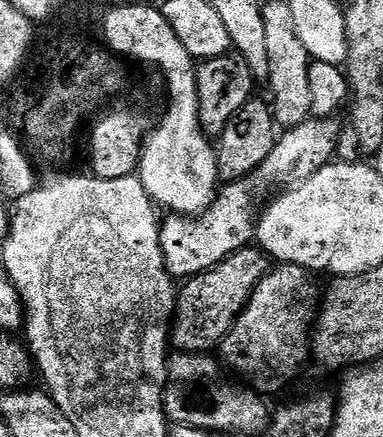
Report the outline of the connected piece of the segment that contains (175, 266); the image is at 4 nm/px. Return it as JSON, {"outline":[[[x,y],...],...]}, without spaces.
{"outline":[[[309,117],[307,122],[297,126],[287,127],[277,137],[274,148],[270,156],[252,173],[250,180],[232,180],[227,183],[228,186],[219,191],[216,197],[212,199],[211,206],[199,216],[185,216],[182,214],[169,213],[168,219],[159,223],[160,229],[160,248],[164,257],[164,267],[168,269],[169,274],[176,280],[187,280],[196,274],[206,272],[214,268],[222,260],[226,260],[234,252],[245,249],[253,241],[256,224],[258,221],[257,211],[252,211],[256,206],[256,194],[263,190],[268,190],[271,186],[280,186],[276,188],[288,188],[297,182],[311,176],[314,172],[321,170],[323,166],[329,165],[330,159],[336,153],[336,142],[340,139],[341,127],[336,126],[337,119]]]}

